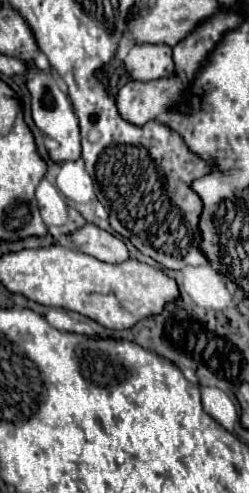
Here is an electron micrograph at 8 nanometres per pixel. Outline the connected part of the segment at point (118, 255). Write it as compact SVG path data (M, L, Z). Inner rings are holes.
M87 223L85 227L71 233L69 241L79 251L83 251L91 257L97 257L101 261L107 261L107 263L123 263L131 257L127 253L127 245L119 237L99 229L93 223Z

